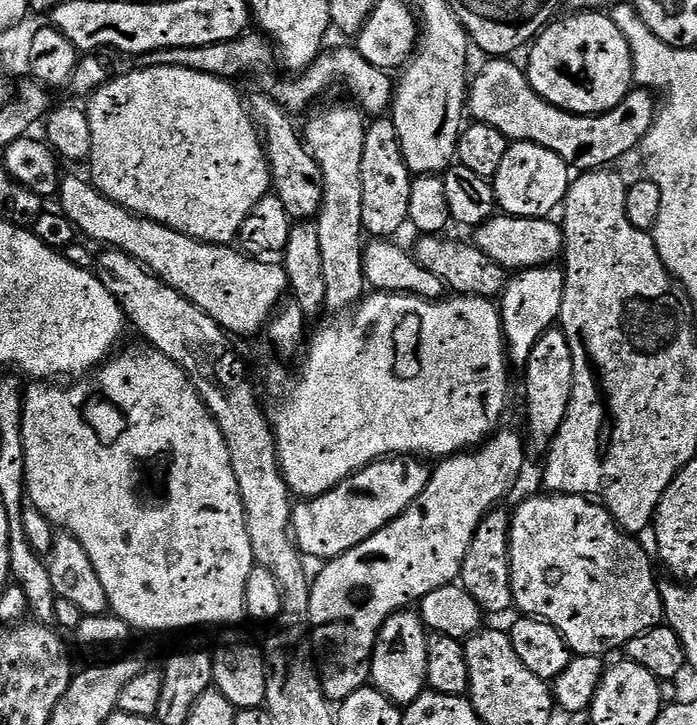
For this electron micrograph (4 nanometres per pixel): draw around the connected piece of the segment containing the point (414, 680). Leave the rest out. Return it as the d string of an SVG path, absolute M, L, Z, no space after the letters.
M412 610L392 613L376 636L370 661L371 683L382 694L386 694L397 706L407 706L425 691L428 675L426 674L426 646L429 633L423 620Z

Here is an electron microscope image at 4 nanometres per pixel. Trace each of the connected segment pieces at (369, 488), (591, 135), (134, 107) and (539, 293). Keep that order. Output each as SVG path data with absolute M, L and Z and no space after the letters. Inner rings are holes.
M416 458L375 460L373 464L353 472L337 488L307 502L300 502L300 505L297 503L292 510L290 525L297 549L305 557L317 556L320 562L327 562L333 556L349 552L385 528L391 520L406 511L427 486L430 468L424 464L427 463Z
M508 58L489 59L488 65L477 74L476 81L473 84L471 81L466 92L466 108L471 119L478 124L494 126L494 130L507 136L509 141L542 146L564 160L565 164L580 172L607 169L609 166L615 165L612 163L622 159L627 152L632 152L635 148L637 151L644 143L644 136L651 130L653 122L656 121L657 97L643 86L633 87L629 91L628 97L609 112L602 112L594 116L577 116L571 112L565 112L563 108L554 107L548 100L543 100L533 90L532 83L528 81L521 65L519 68L518 65L511 64L512 62Z
M141 68L131 72L125 72L117 75L115 78L109 79L107 84L103 84L100 88L92 93L90 99L86 104L86 111L88 113L88 121L90 122L90 134L92 135L92 153L90 155L90 165L92 164L92 176L90 175L91 183L94 187L105 196L106 199L112 200L113 203L119 204L125 211L131 212L145 220L152 220L156 224L164 224L167 228L172 228L175 232L180 232L183 236L189 236L191 240L201 240L204 244L214 244L217 246L228 246L239 237L240 228L246 222L247 216L251 211L258 206L261 199L269 195L270 192L270 177L269 164L265 160L264 145L261 141L261 135L254 123L253 117L244 109L244 104L240 101L240 96L231 88L227 79L219 76L206 75L204 72L194 72L189 68Z
M556 266L523 269L509 279L501 295L498 311L504 348L513 365L526 364L540 336L559 319L563 293L564 273Z

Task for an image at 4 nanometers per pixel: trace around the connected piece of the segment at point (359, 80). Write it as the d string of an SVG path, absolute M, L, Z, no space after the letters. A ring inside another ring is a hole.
M344 48L333 53L328 51L318 54L315 60L297 76L281 83L274 83L268 89L272 100L280 105L287 113L295 114L306 109L316 97L322 95L332 84L338 80L346 81L353 103L368 116L383 115L390 106L394 95L394 82L387 71L376 68L372 63L366 62L357 49Z

